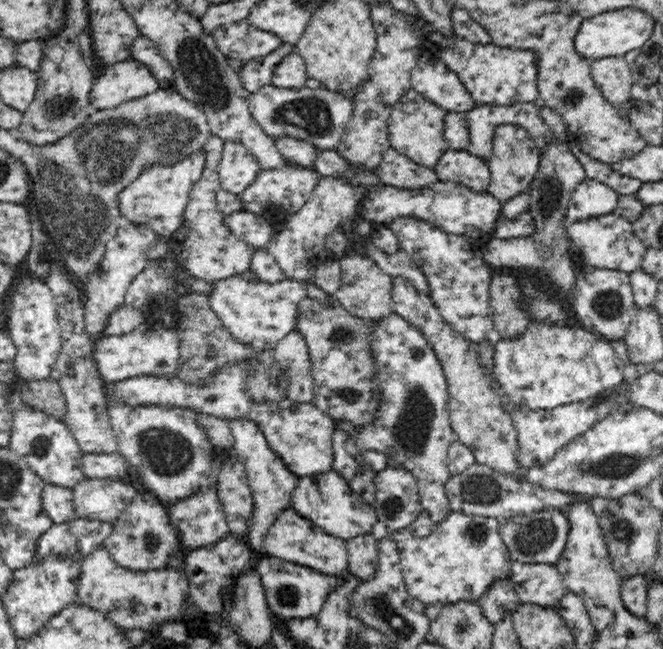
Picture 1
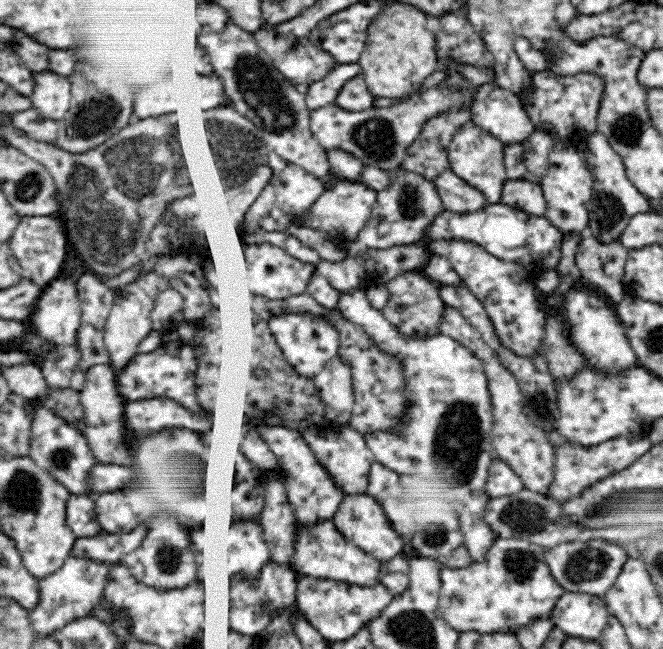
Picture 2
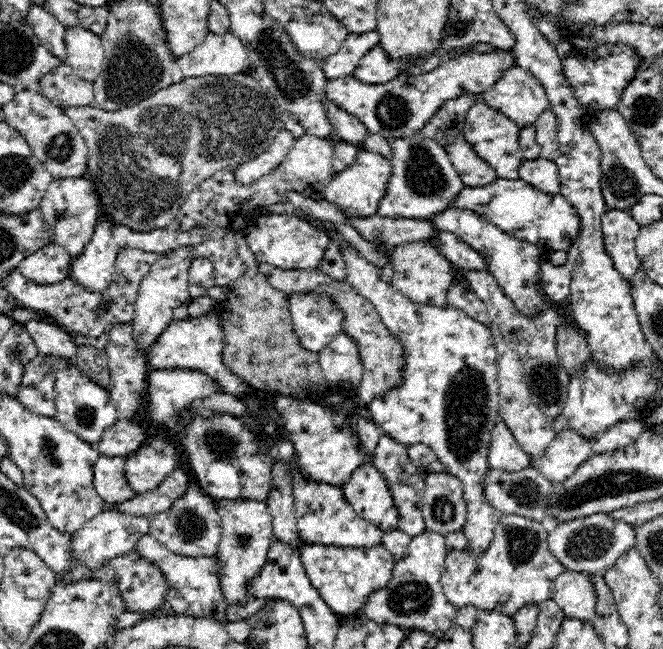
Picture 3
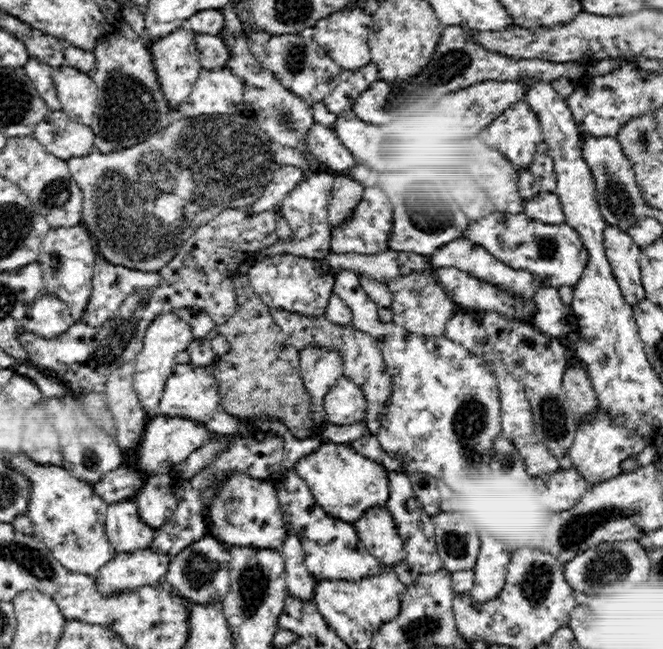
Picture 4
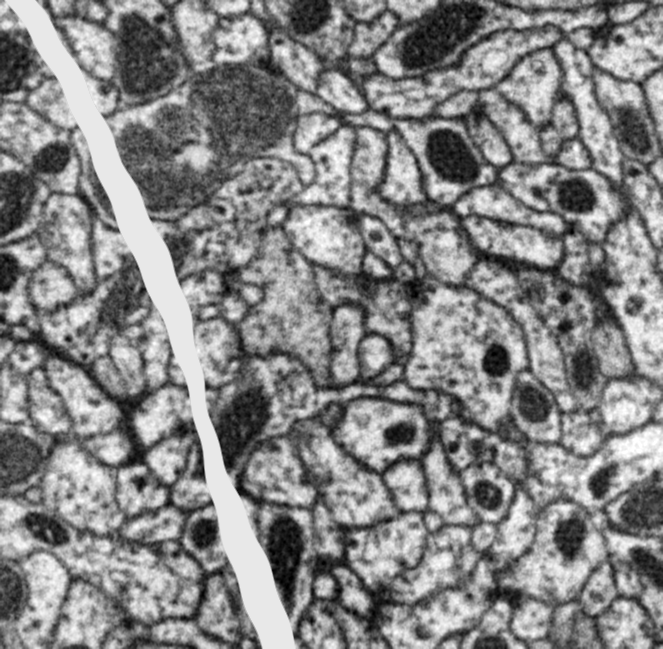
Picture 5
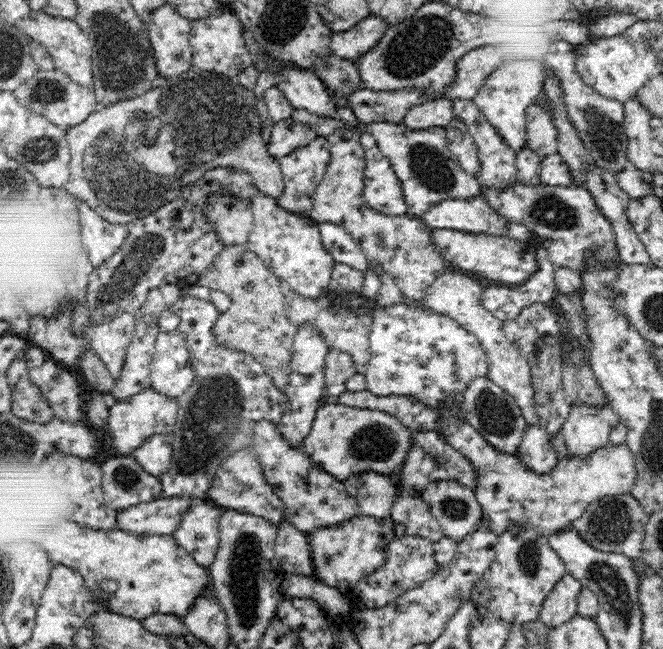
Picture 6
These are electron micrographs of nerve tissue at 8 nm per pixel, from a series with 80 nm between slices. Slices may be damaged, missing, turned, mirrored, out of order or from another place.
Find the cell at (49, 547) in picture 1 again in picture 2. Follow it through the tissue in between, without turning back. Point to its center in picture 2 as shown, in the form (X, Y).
(108, 547)

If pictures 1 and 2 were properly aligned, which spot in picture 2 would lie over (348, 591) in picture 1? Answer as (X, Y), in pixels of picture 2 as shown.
(380, 615)

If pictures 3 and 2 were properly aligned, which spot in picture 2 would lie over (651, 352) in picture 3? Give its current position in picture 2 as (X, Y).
(650, 370)

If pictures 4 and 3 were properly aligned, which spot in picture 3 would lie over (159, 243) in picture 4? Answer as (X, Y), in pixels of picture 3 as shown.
(163, 199)

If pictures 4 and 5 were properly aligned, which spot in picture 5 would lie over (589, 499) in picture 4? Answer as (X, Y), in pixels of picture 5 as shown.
(616, 443)

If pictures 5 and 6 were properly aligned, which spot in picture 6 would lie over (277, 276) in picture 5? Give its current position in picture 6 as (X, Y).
(234, 286)

